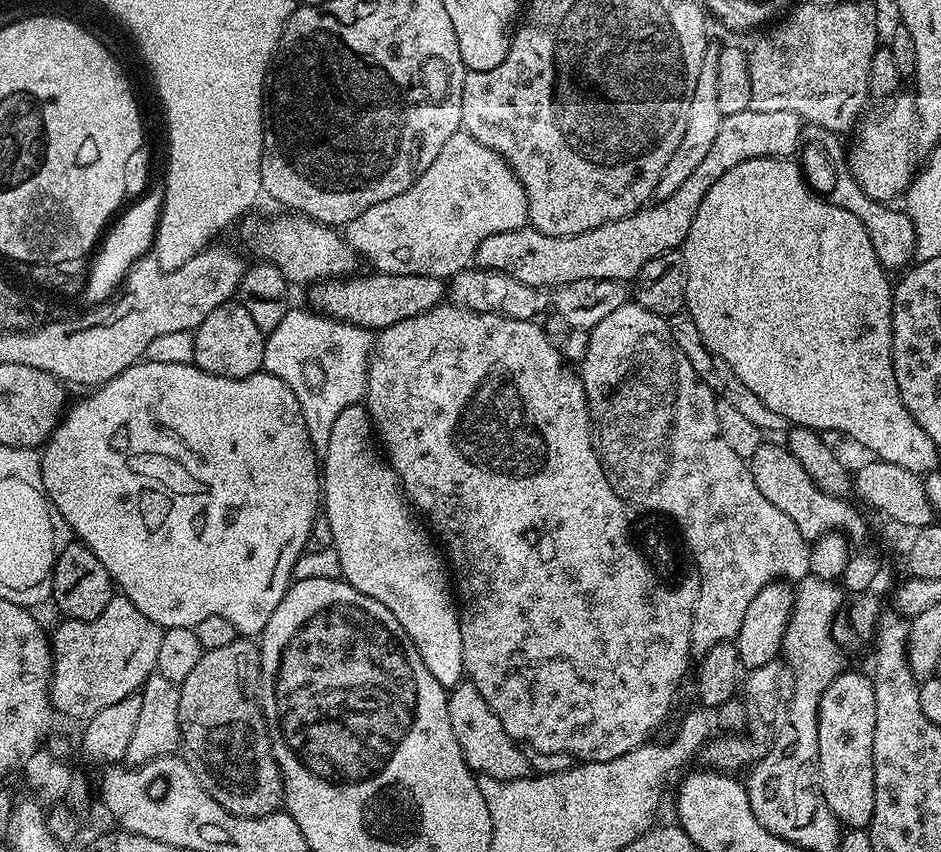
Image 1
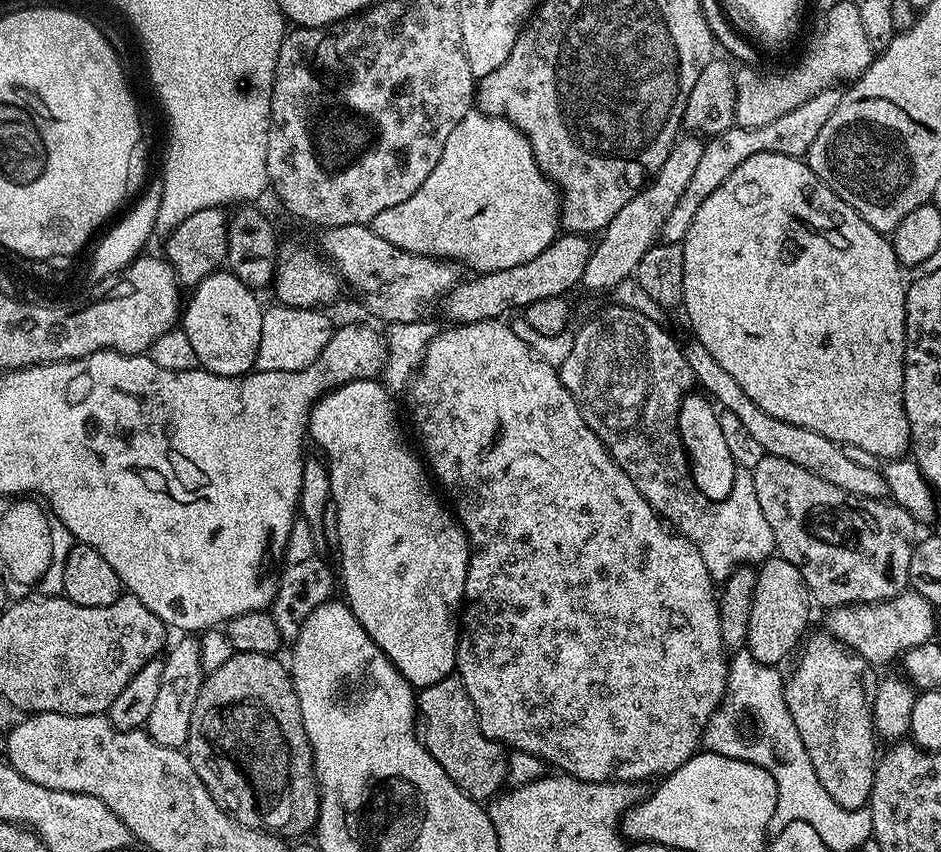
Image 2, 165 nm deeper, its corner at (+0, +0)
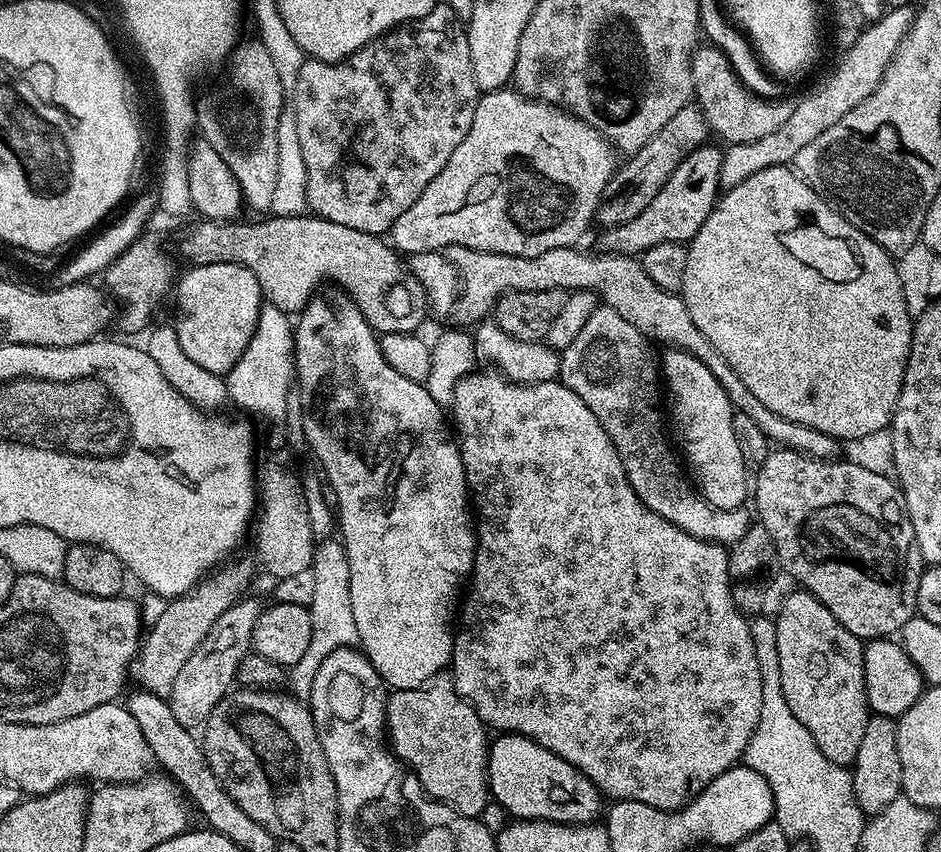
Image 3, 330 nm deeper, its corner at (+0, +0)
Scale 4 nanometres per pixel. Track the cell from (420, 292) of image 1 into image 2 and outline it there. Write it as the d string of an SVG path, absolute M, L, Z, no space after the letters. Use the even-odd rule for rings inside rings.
M560 234L550 246L546 246L546 250L542 250L542 254L538 254L538 258L522 262L522 266L510 266L510 270L497 272L482 272L473 275L473 280L461 279L444 296L444 316L453 325L499 320L507 317L507 312L512 312L515 308L528 308L530 302L538 302L538 298L564 296L572 287L580 284L593 247L593 241L587 235Z

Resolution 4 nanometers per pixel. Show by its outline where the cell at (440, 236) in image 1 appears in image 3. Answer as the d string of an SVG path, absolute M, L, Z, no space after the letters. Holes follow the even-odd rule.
M505 86L499 88L497 92L486 92L481 95L480 101L474 110L474 122L470 122L470 130L466 130L466 138L458 142L458 150L450 154L450 162L442 166L438 178L422 190L418 202L402 214L392 224L390 233L390 243L397 252L401 254L411 254L413 252L429 252L438 250L442 246L466 246L474 250L486 250L487 252L497 252L498 254L510 254L511 256L537 256L546 254L546 250L555 248L571 248L577 242L576 239L588 228L588 223L593 223L596 207L600 205L600 195L606 190L613 172L618 167L618 156L606 137L594 126L582 122L577 116L569 116L563 108L557 108L554 104L548 104L545 100L534 100L531 96L523 96L521 92Z

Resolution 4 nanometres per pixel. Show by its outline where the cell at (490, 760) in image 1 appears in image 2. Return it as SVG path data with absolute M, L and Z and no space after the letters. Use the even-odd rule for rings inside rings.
M459 675L447 676L442 678L442 682L434 682L434 686L419 689L418 720L429 754L466 795L474 800L488 802L505 787L504 779L508 776L505 749L496 740L482 734L470 694L466 694Z

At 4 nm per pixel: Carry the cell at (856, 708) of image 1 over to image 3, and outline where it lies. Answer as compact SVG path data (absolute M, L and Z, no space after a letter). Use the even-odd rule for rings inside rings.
M795 590L780 604L780 613L774 616L776 637L778 638L778 670L782 674L782 694L786 694L786 706L794 713L794 718L810 730L810 738L818 742L818 750L830 758L830 762L851 766L856 760L858 746L862 746L862 734L866 734L866 722L870 715L866 698L866 678L864 677L864 645L860 640L818 598L809 592Z

